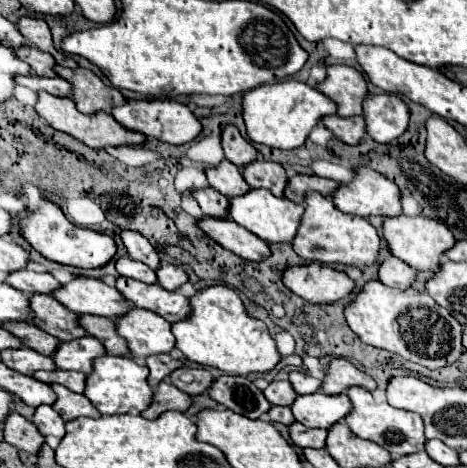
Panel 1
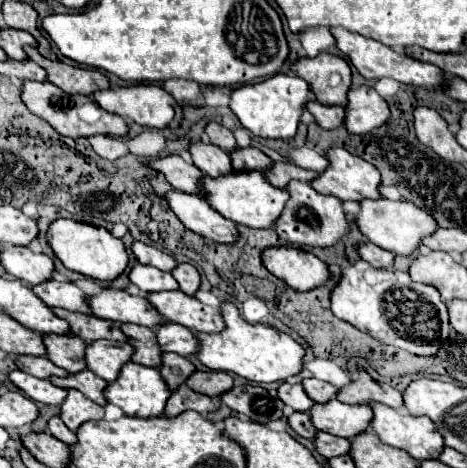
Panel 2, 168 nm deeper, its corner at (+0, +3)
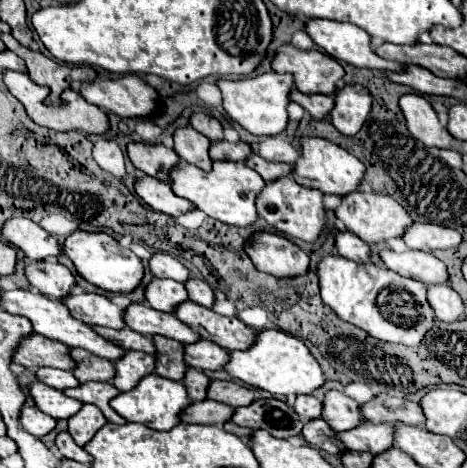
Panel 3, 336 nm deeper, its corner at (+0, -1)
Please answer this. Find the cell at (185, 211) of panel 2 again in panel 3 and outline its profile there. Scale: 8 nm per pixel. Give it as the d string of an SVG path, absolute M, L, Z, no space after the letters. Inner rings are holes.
M136 176L136 182L134 182L134 192L144 200L144 204L148 204L152 210L156 212L162 212L162 214L168 214L172 218L178 218L180 214L188 212L188 210L194 210L194 206L176 196L170 188L168 182L160 182L152 176Z

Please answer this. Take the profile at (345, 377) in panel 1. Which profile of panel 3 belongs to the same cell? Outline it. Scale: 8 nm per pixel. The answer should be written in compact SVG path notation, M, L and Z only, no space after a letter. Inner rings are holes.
M382 392L374 400L366 402L362 406L362 414L368 422L374 422L374 424L380 424L380 422L388 422L388 424L404 422L410 426L424 424L424 412L420 408L420 404L414 404L406 398L390 396L386 392Z

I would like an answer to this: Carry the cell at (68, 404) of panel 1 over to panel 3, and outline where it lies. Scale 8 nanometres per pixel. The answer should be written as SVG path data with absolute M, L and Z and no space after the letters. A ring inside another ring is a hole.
M84 404L82 410L68 420L68 432L76 440L76 444L84 446L92 436L98 432L100 426L104 426L108 420L94 404Z

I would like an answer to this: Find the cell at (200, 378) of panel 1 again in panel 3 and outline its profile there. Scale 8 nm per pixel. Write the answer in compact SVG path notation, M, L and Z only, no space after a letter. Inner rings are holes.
M214 380L208 388L208 398L228 404L228 406L234 406L234 408L240 408L240 406L252 404L252 400L256 400L256 394L254 394L254 390L240 386L240 384Z

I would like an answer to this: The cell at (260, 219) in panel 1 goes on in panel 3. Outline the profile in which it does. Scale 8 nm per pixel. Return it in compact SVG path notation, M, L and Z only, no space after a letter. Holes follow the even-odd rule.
M180 160L178 168L172 168L168 182L176 196L186 198L198 210L206 212L210 218L230 226L250 226L258 218L254 202L258 192L266 184L260 178L260 174L248 168L244 162L222 162L222 160L212 160L212 168L208 172L196 168L194 164L188 164L186 160Z

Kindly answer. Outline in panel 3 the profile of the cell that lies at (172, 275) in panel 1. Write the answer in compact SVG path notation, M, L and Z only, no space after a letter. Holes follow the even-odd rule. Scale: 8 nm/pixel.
M190 278L186 282L186 290L190 294L190 300L204 306L204 308L212 308L214 306L214 290L204 282L204 280L196 280L196 278Z

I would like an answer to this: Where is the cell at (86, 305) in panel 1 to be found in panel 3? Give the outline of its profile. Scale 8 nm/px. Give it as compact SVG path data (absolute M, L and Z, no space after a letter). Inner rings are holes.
M132 304L130 308L126 308L124 320L132 330L144 336L168 336L182 344L194 344L202 338L174 314L156 312L154 308L148 308L148 304Z

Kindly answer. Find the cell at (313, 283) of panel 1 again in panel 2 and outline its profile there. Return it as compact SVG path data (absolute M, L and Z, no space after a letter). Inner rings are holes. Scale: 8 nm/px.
M286 246L266 248L264 266L278 280L282 280L284 284L288 284L298 292L324 286L332 278L328 266L320 258L300 248L286 248Z

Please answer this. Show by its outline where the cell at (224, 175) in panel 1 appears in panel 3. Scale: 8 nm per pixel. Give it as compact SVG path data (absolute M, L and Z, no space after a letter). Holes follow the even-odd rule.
M184 126L174 132L176 154L202 170L210 170L210 164L212 164L208 156L208 146L210 146L210 140L204 134L196 132L192 126Z

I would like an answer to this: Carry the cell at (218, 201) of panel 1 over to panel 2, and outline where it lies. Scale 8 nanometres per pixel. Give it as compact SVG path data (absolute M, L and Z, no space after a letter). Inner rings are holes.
M166 156L160 160L150 162L152 168L162 172L166 180L172 184L172 188L182 192L192 192L196 196L202 196L202 172L194 166L184 162L180 156Z

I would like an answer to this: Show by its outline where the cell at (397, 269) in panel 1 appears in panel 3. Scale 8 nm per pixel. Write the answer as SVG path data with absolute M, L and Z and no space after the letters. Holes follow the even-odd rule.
M338 232L334 236L334 244L336 244L336 250L340 256L348 258L348 260L354 260L354 262L370 262L370 248L364 240L360 240L356 234L352 232Z

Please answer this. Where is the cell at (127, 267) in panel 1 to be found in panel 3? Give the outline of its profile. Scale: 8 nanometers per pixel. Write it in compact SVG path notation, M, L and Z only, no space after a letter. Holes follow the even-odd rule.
M154 278L146 286L146 300L152 308L172 314L176 310L176 306L180 306L182 302L188 300L188 292L186 292L186 286L176 280Z

